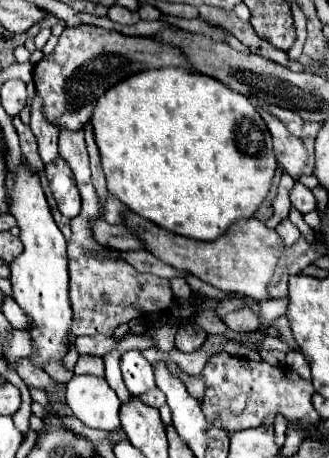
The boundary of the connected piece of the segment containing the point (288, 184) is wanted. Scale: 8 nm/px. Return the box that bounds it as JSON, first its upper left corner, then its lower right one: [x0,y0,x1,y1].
[265,173,295,227]

